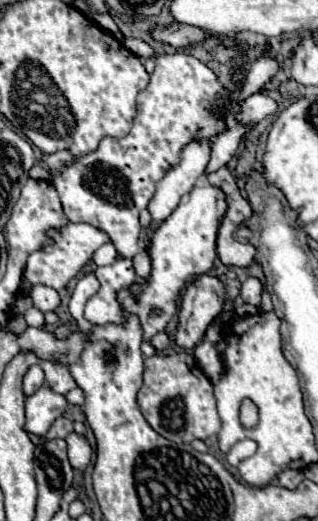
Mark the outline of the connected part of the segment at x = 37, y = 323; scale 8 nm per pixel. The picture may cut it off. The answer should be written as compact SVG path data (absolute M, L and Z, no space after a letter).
M32 308L28 310L28 314L24 314L28 326L34 326L34 328L42 328L46 322L44 322L44 312L40 308Z

